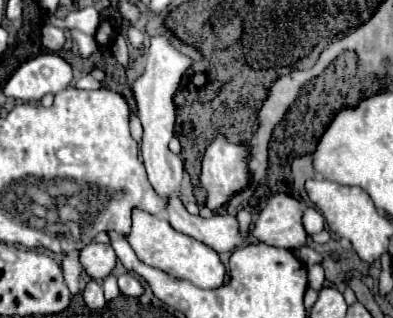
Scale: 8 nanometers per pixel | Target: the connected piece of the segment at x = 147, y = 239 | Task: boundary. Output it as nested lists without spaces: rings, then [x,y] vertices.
[[[134,209],[132,231],[126,239],[136,251],[140,261],[168,273],[170,277],[190,281],[192,285],[202,289],[216,289],[226,281],[226,265],[220,261],[220,255],[212,247],[204,245],[202,241],[196,241],[184,233],[176,233],[172,225],[162,217]]]

